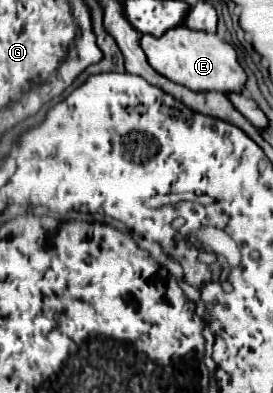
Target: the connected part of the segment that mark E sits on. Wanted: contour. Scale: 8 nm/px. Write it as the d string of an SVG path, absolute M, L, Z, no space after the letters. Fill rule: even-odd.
M184 25L168 29L162 37L154 37L148 33L140 35L140 47L144 49L144 55L158 71L160 75L168 77L174 83L180 83L184 87L192 87L194 91L242 91L246 73L238 63L236 51L218 37L218 33L206 33L206 31L192 31Z

